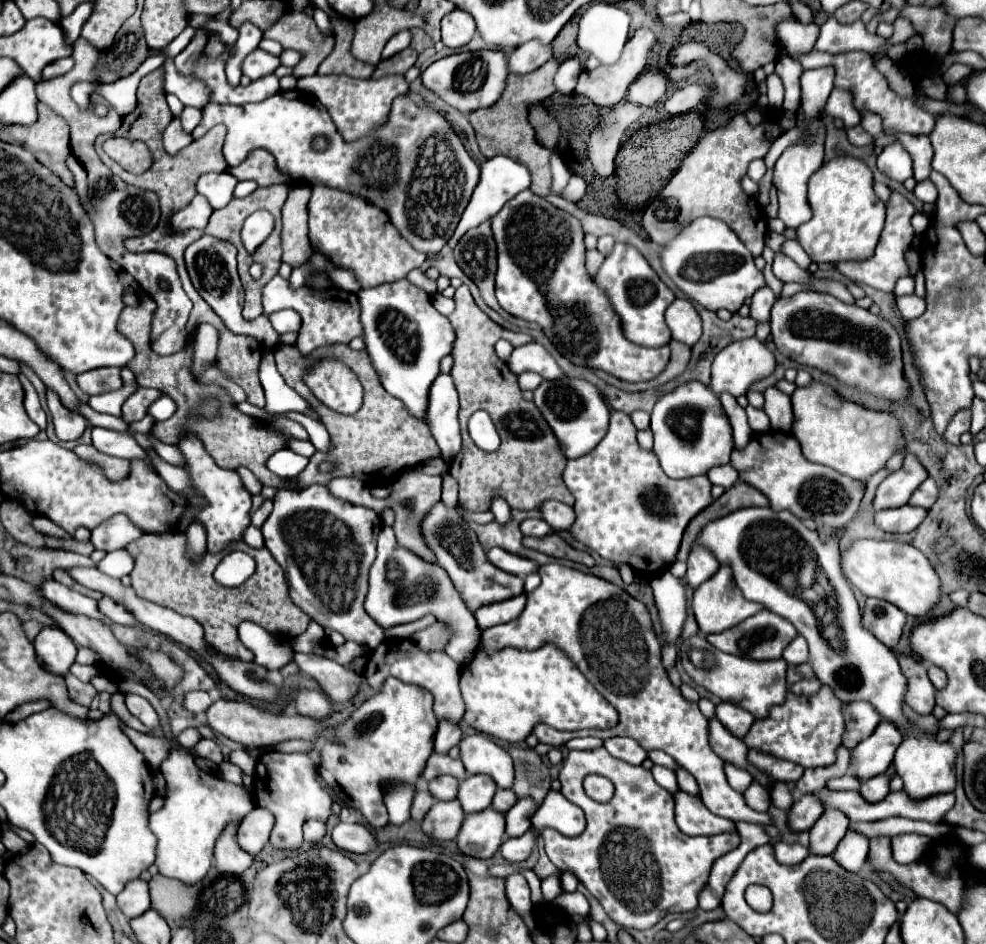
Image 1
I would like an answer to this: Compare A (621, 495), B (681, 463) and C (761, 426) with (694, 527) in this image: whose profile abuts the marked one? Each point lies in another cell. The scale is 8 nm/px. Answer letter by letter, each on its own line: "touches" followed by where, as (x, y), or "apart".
A: touches (686, 527)
B: apart
C: apart

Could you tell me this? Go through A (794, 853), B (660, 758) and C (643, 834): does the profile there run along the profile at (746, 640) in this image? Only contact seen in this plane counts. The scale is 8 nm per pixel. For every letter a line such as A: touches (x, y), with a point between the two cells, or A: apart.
A: apart
B: apart
C: apart

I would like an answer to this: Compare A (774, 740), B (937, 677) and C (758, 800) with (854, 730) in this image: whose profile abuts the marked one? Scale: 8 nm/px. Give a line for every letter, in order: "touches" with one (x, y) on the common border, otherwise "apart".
A: touches (844, 724)
B: apart
C: apart

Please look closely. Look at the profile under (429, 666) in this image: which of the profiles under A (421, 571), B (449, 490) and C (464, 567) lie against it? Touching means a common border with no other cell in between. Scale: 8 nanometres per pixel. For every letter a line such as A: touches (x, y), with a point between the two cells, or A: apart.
A: touches (452, 658)
B: apart
C: apart

